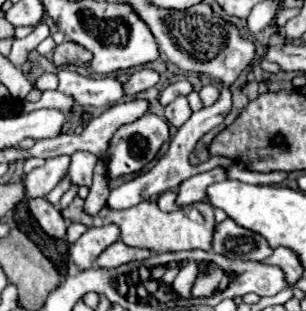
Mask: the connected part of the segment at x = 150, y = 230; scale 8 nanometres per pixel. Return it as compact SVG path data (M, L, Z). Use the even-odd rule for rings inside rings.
M76 197L64 211L62 217L66 221L82 223L86 227L96 227L96 225L108 225L114 223L122 231L122 241L130 247L144 247L154 253L166 253L166 251L192 251L192 249L202 249L210 251L212 247L212 231L214 231L214 209L206 201L190 205L190 211L180 209L174 213L160 211L156 201L142 201L140 205L134 205L130 209L100 209L96 215L84 213L84 199Z

